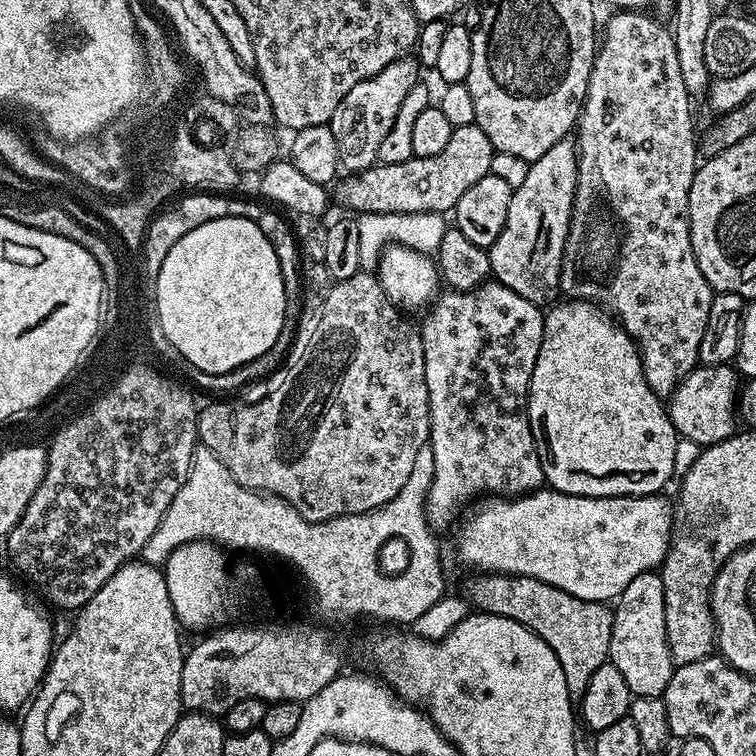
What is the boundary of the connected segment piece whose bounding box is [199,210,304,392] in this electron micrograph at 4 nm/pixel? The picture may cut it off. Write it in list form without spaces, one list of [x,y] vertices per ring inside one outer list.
[[[265,210],[258,221],[262,234],[266,234],[266,242],[270,242],[270,246],[274,246],[274,254],[278,254],[278,262],[282,270],[282,282],[286,290],[286,310],[282,318],[282,330],[278,330],[278,338],[274,338],[274,346],[270,346],[270,350],[266,350],[266,354],[258,354],[258,358],[254,358],[250,362],[246,362],[241,368],[230,370],[226,374],[219,374],[217,377],[200,376],[201,389],[209,388],[212,392],[232,392],[235,388],[240,388],[243,384],[248,384],[251,380],[260,380],[271,377],[287,361],[289,352],[292,351],[292,345],[298,339],[298,331],[296,327],[300,324],[300,311],[303,310],[304,304],[300,301],[300,248],[296,245],[296,236],[292,233],[292,228],[279,216],[279,211]]]

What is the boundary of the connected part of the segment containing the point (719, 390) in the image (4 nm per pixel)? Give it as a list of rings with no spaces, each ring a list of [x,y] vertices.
[[[727,364],[697,366],[690,375],[685,376],[666,400],[668,417],[672,425],[676,427],[677,437],[701,446],[707,446],[717,444],[733,436],[738,431],[738,383],[736,384],[736,380],[738,381],[737,369]]]

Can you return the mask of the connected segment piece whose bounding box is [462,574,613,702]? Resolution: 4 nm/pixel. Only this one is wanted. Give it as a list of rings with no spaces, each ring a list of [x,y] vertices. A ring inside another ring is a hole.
[[[472,574],[469,576],[472,577],[464,584],[463,599],[467,600],[476,612],[489,612],[502,618],[514,618],[514,622],[522,622],[522,626],[526,626],[534,634],[538,634],[538,638],[542,638],[542,642],[546,642],[546,646],[550,646],[550,650],[554,650],[558,662],[562,665],[562,674],[566,674],[566,690],[572,701],[583,700],[586,686],[590,682],[594,670],[598,670],[598,666],[609,663],[608,651],[610,650],[613,609],[607,603],[599,600],[574,598],[570,594],[566,594],[566,590],[558,590],[546,582],[538,582],[538,578],[499,574]]]

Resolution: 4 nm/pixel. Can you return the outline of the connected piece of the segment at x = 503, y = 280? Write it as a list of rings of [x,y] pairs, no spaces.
[[[565,138],[550,146],[542,158],[529,163],[522,186],[518,186],[510,198],[506,226],[488,249],[495,283],[514,290],[514,294],[522,294],[522,298],[537,306],[547,305],[560,286],[562,254],[576,193],[577,155],[575,143]]]

